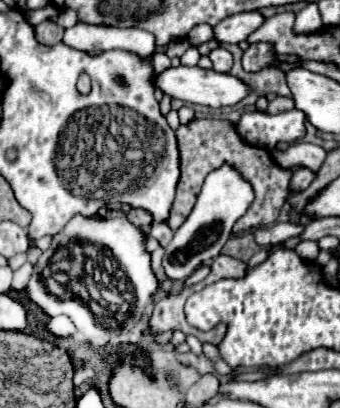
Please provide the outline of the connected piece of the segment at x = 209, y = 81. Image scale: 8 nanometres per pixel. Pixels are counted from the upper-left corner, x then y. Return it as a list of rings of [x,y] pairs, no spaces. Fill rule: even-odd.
[[[185,65],[167,67],[161,73],[153,73],[151,81],[153,81],[155,89],[161,89],[165,95],[169,95],[173,99],[181,99],[187,103],[199,103],[199,105],[207,105],[207,107],[229,107],[229,105],[235,105],[237,101],[241,101],[249,93],[249,87],[245,83],[241,83],[237,77],[217,73],[217,71],[205,71],[201,67],[185,67]]]

